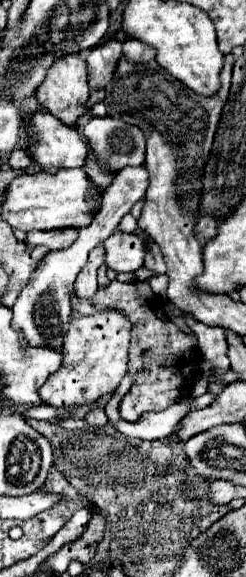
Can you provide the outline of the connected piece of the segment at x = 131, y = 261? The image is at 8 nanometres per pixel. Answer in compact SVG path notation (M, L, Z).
M114 232L106 242L106 264L116 274L118 272L134 272L142 266L146 254L146 238L132 232Z

